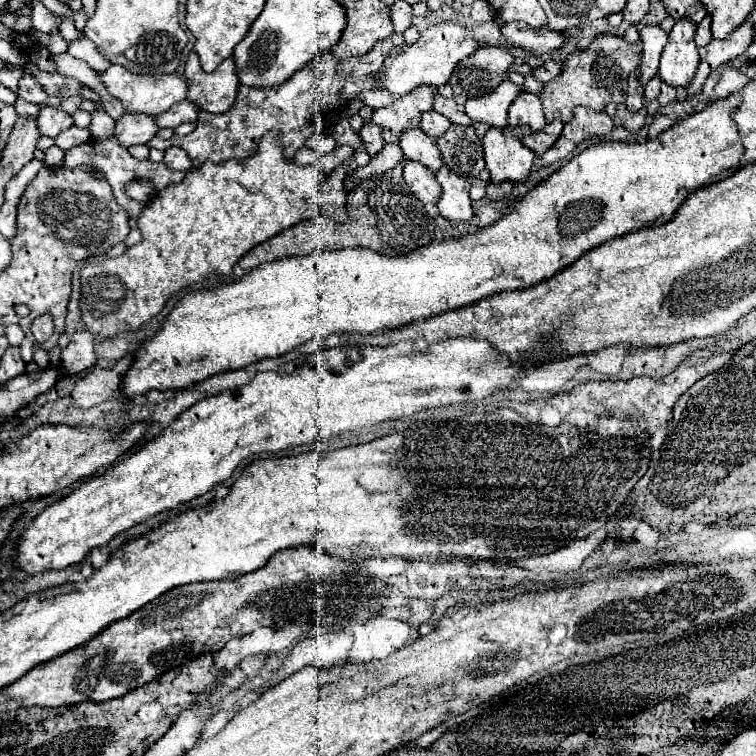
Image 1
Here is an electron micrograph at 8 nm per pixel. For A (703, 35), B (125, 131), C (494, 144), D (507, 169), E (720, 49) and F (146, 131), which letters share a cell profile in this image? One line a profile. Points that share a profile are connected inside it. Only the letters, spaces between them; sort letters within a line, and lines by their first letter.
A
B F
C D
E

